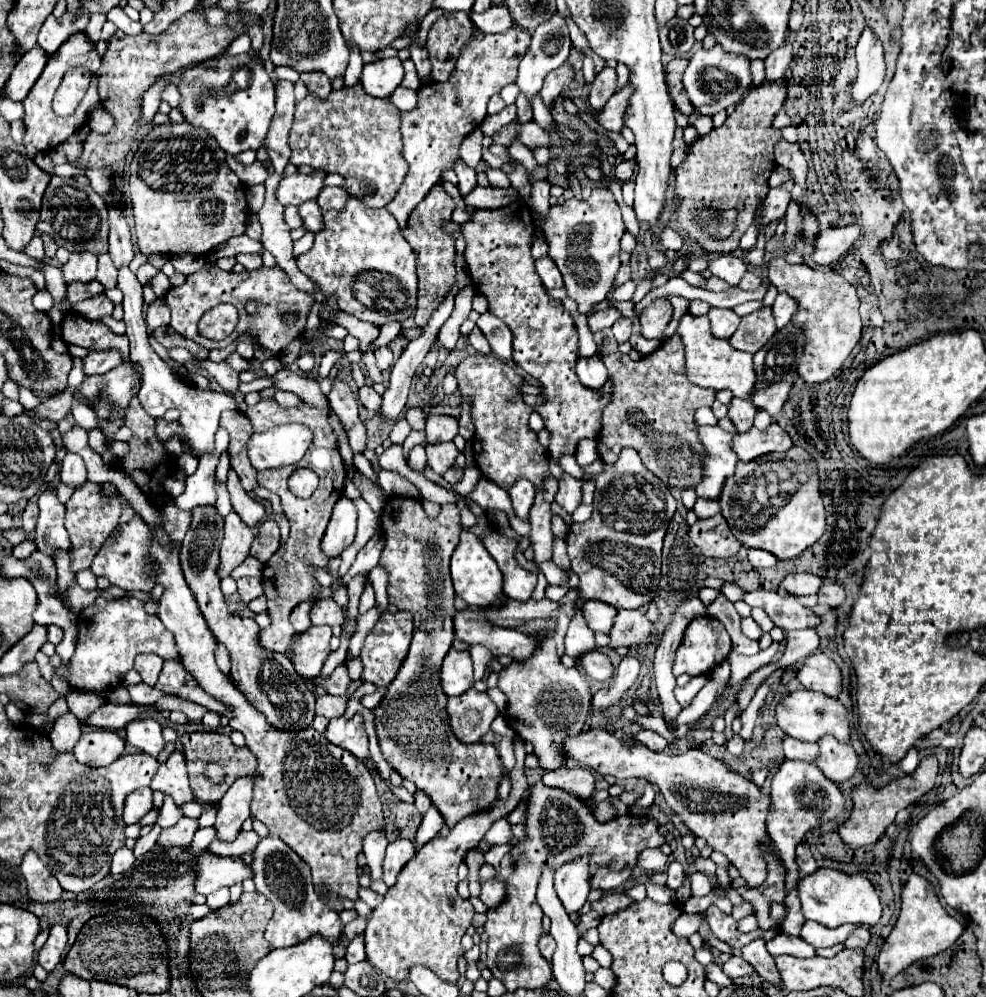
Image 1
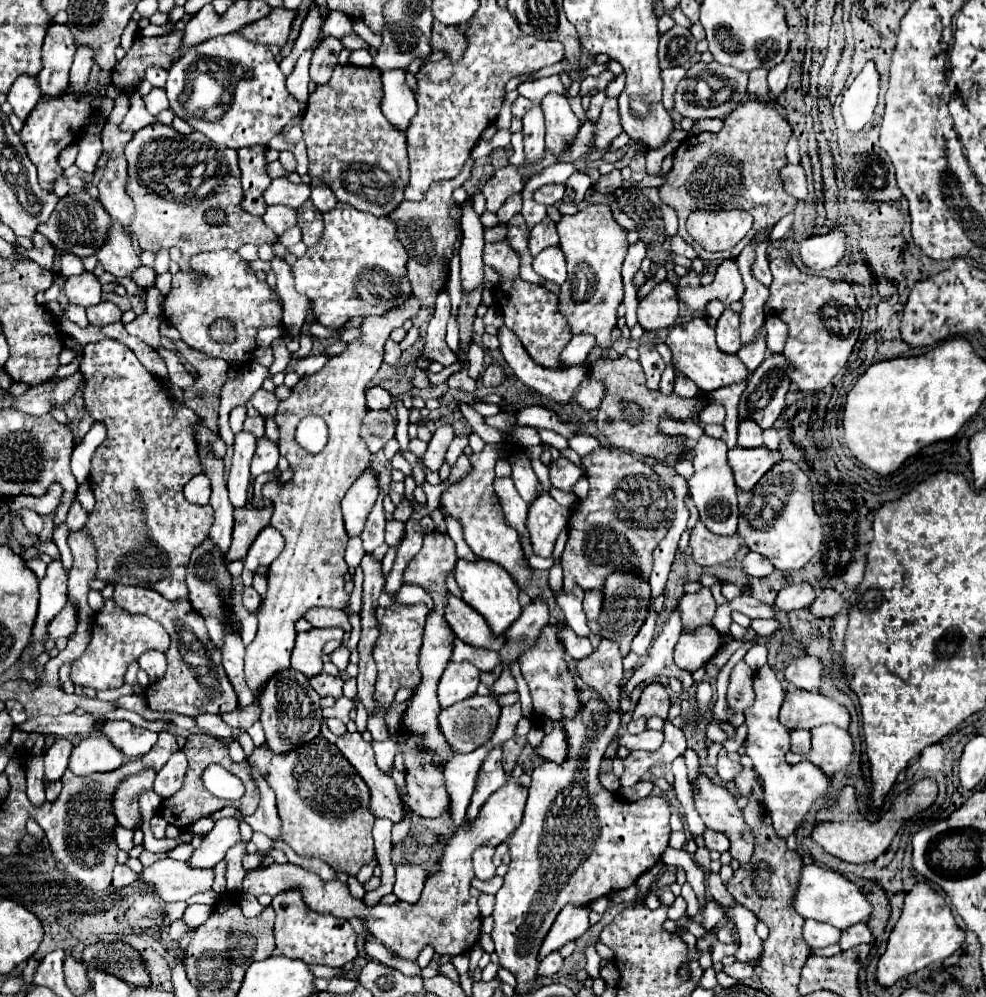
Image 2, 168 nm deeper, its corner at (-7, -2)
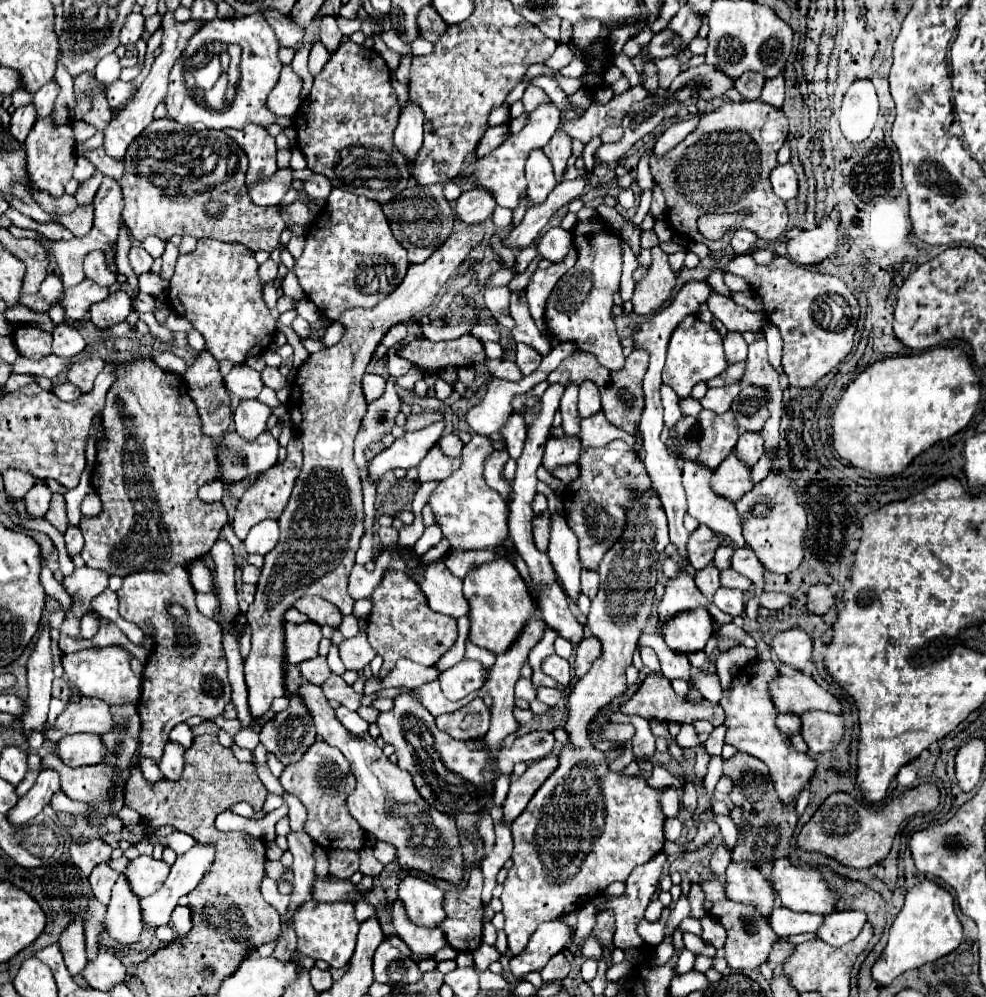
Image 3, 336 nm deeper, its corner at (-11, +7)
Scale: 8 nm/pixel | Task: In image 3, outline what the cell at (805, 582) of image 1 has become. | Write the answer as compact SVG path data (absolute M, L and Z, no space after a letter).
M762 593L760 597L760 605L766 609L780 609L786 607L792 601L792 597L788 593Z

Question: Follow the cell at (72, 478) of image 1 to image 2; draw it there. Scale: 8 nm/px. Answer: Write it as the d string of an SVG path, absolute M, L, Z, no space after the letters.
M74 500L70 512L68 512L68 518L66 518L66 526L68 526L68 532L76 532L84 526L84 522L88 520L88 514L84 510L80 510L80 502Z

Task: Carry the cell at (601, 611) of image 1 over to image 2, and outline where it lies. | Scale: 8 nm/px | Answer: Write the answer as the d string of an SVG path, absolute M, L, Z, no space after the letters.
M588 590L584 594L584 612L588 620L596 620L602 608L602 590Z

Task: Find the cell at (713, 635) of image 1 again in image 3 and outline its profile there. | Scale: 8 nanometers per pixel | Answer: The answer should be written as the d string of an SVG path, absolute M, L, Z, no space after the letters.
M704 607L680 613L676 615L676 619L668 621L662 627L666 645L676 653L686 655L702 651L712 633L714 633L714 619Z

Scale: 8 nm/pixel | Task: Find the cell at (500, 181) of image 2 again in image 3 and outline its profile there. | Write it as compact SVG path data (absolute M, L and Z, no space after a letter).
M478 187L466 189L456 201L458 219L462 219L470 225L476 225L476 223L488 219L494 209L496 209L496 203L488 189L478 189Z

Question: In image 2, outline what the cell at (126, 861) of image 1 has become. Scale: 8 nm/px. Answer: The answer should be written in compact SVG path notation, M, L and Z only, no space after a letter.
M118 864L114 868L114 878L112 878L112 886L114 890L122 890L126 886L130 886L136 880L136 874L126 866L126 864Z

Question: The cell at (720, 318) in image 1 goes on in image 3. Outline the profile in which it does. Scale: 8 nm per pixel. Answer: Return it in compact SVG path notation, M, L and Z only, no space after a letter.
M734 331L726 333L726 337L724 337L724 353L726 353L730 363L744 361L746 359L746 349L748 349L748 345L742 339L740 333L734 333Z

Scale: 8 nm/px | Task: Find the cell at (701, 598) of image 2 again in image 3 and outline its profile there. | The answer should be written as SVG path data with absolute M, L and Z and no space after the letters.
M710 563L708 567L704 567L702 571L698 571L696 577L694 577L696 587L704 593L704 597L706 597L708 601L712 601L712 595L714 595L714 593L718 591L718 587L720 587L718 577L720 577L720 571L718 571L712 563Z

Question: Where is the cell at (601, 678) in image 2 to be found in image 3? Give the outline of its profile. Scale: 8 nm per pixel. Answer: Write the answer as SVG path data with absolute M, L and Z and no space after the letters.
M594 635L584 637L584 641L580 641L580 645L576 647L576 653L574 653L574 675L584 677L584 673L588 673L588 669L600 655L602 655L602 645L600 645L598 637L594 637Z

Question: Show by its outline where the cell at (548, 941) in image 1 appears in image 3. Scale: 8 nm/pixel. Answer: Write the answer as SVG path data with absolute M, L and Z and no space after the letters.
M560 951L560 953L556 953L554 957L550 957L548 965L540 971L540 975L542 975L542 979L544 979L544 981L564 979L568 973L570 973L570 963L568 963L568 959L564 957L564 953L562 953L562 951Z

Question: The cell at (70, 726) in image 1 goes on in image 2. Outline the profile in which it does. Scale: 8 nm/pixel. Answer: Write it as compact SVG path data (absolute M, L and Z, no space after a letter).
M58 738L46 752L44 752L44 784L56 782L64 776L68 768L68 758L72 752L72 742Z

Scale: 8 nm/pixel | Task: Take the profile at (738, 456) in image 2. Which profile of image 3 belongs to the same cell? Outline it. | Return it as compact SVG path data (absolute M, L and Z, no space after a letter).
M732 451L714 471L710 481L714 493L720 493L728 497L730 501L738 501L746 491L750 491L752 485L752 467L748 467L736 451Z

